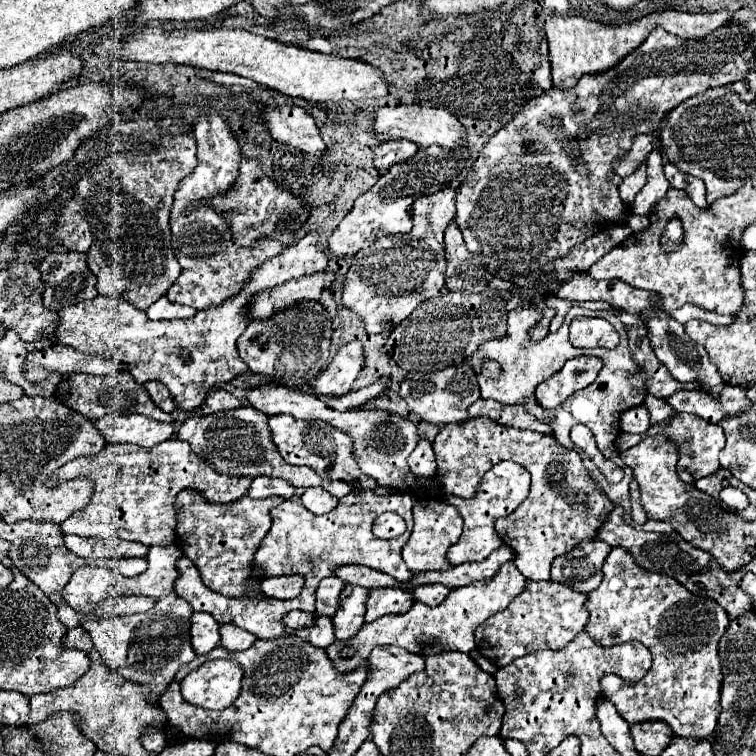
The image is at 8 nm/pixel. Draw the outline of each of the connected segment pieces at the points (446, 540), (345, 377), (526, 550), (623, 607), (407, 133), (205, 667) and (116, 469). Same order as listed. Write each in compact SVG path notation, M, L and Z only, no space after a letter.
M418 499L412 507L414 515L414 529L408 543L402 549L402 557L412 573L426 573L426 571L444 571L450 569L450 561L446 559L446 551L460 539L462 533L462 517L452 505L440 499Z
M360 341L346 343L334 357L334 361L328 365L328 369L314 377L308 387L316 389L320 395L338 397L346 395L352 389L354 379L364 367L364 349Z
M470 417L462 423L448 423L434 439L438 479L448 495L470 499L478 483L496 463L512 459L524 465L532 475L528 499L508 517L496 521L500 539L516 551L516 567L530 581L548 581L552 561L570 553L580 541L594 541L614 503L590 477L574 449L562 447L552 435L502 427L490 417Z
M614 547L610 551L602 571L604 579L600 587L590 593L588 599L590 621L586 625L586 631L592 635L594 641L602 645L639 641L650 650L654 663L644 681L638 681L636 685L628 685L626 681L620 681L620 677L616 675L604 677L602 687L608 699L616 705L620 717L624 717L630 725L640 721L664 721L672 727L674 735L678 737L708 737L716 729L716 721L720 715L720 681L724 675L720 673L718 641L728 629L728 613L716 601L690 593L674 577L642 569L640 565L636 565L634 557L624 547Z
M396 105L396 107L370 107L366 111L374 119L374 133L382 133L390 139L408 139L418 147L442 145L448 149L452 149L456 141L464 141L466 129L460 125L460 121L454 115L450 115L442 107L434 109L422 105Z
M232 659L206 661L182 679L182 695L204 709L226 709L240 695L244 669Z
M168 439L156 447L136 447L128 443L108 443L100 453L88 455L88 457L78 457L62 465L52 473L52 477L46 477L44 484L47 488L54 488L57 485L74 479L78 475L86 475L96 483L94 497L92 501L82 509L76 511L76 515L70 515L62 525L62 533L76 533L82 537L98 537L98 539L110 539L110 537L120 537L126 541L138 541L142 545L168 545L174 541L174 527L176 527L176 495L184 489L194 489L198 491L208 503L230 503L240 499L242 495L248 493L248 487L252 483L250 477L232 477L224 473L216 473L208 467L208 463L198 457L188 443L180 439Z

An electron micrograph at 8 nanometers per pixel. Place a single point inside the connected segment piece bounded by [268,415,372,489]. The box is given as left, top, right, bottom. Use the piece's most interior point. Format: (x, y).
(330, 452)

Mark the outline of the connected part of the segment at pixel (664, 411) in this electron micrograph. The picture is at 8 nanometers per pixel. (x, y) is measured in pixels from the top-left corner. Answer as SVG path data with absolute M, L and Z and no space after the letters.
M646 393L644 397L646 397L646 399L644 399L644 405L646 405L646 407L648 407L648 411L650 411L650 421L652 421L652 423L666 421L668 417L672 417L672 415L674 415L672 407L670 407L664 399L652 397L650 393Z

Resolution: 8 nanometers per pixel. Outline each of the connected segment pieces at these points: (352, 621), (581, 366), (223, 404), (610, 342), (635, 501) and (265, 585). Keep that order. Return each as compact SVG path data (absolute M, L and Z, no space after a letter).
M360 585L344 587L344 591L340 595L340 607L338 607L336 615L332 617L336 639L346 641L348 637L352 637L352 633L358 633L360 625L364 623L368 593L370 591Z
M580 356L568 361L558 373L542 381L536 389L536 399L546 409L564 403L572 393L594 383L603 362L596 356Z
M212 391L208 393L204 405L202 405L202 413L204 415L212 415L212 413L218 413L218 411L230 411L230 409L238 409L242 407L242 401L236 399L232 393L228 391Z
M576 317L570 325L570 343L574 347L606 347L614 349L620 343L618 331L598 317Z
M630 485L630 495L632 495L632 519L634 519L636 523L648 521L646 511L644 511L644 507L642 507L642 503L640 503L640 491L638 491L634 485Z
M300 575L268 577L260 583L262 593L266 593L266 595L284 595L284 599L294 599L296 595L300 595L302 587L304 587L304 577L300 577Z

